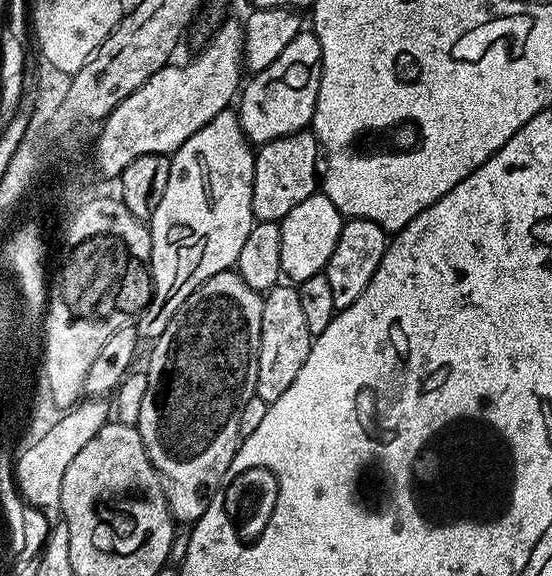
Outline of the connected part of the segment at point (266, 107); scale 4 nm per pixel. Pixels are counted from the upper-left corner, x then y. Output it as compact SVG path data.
M303 30L296 38L292 38L292 42L288 42L284 54L280 54L280 58L272 62L272 66L253 73L245 81L236 111L240 126L251 145L261 146L311 127L320 90L321 73L322 51L318 37L313 31Z

